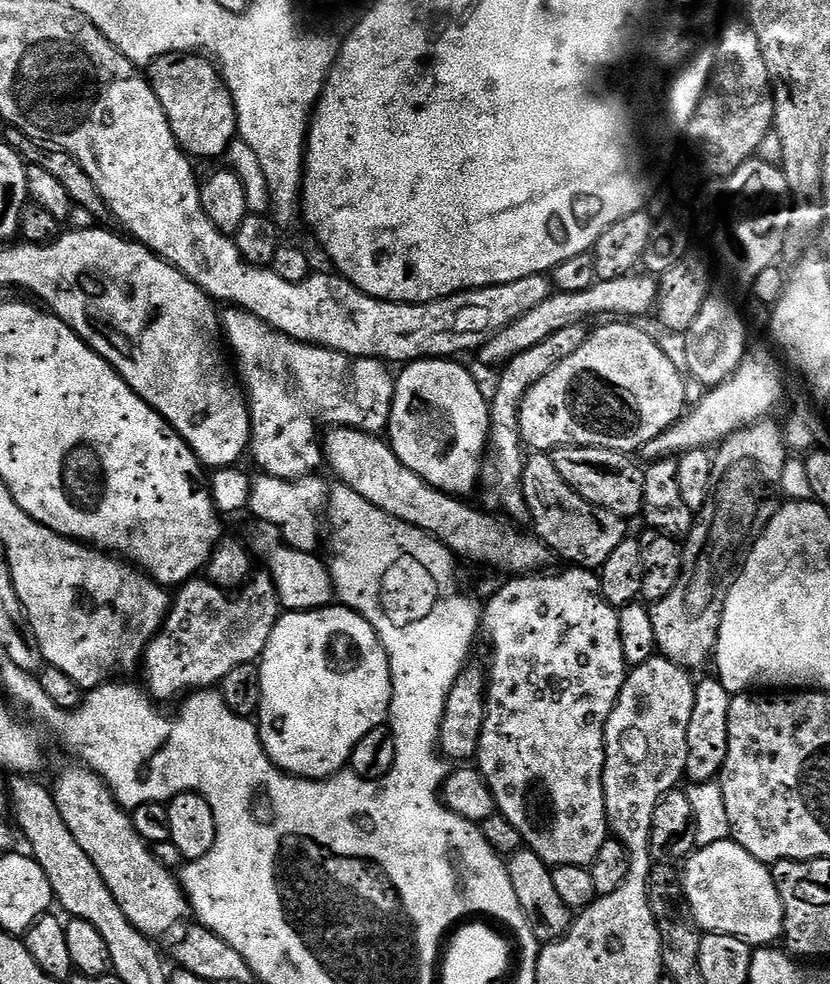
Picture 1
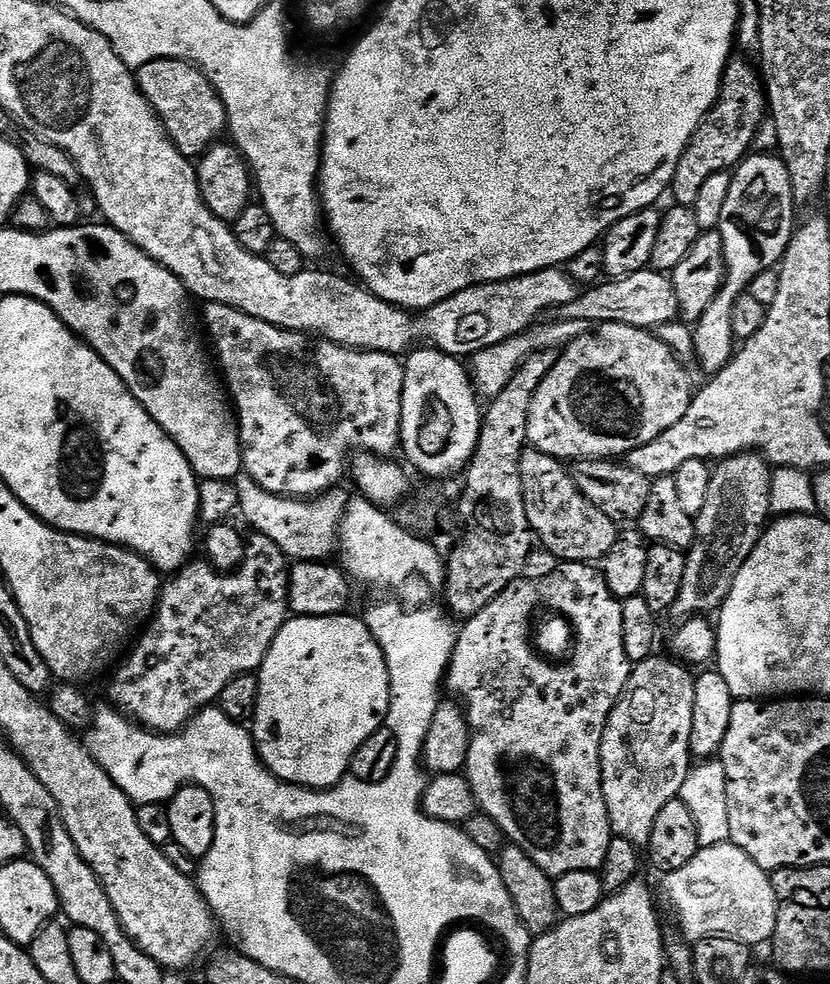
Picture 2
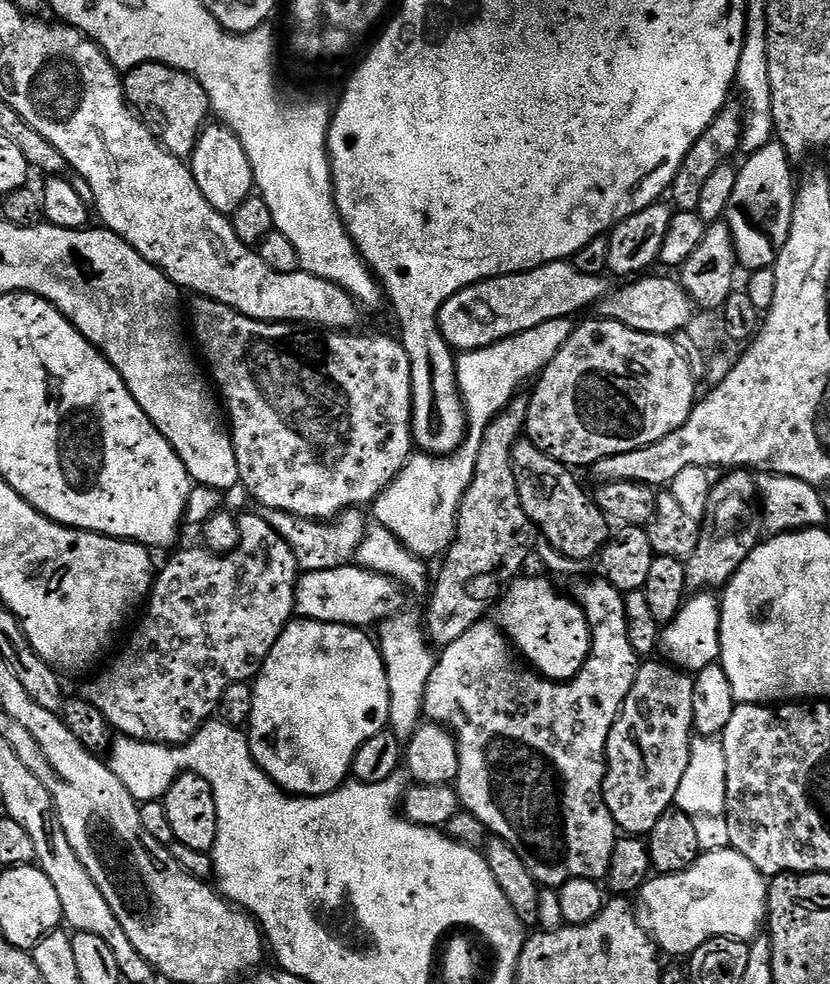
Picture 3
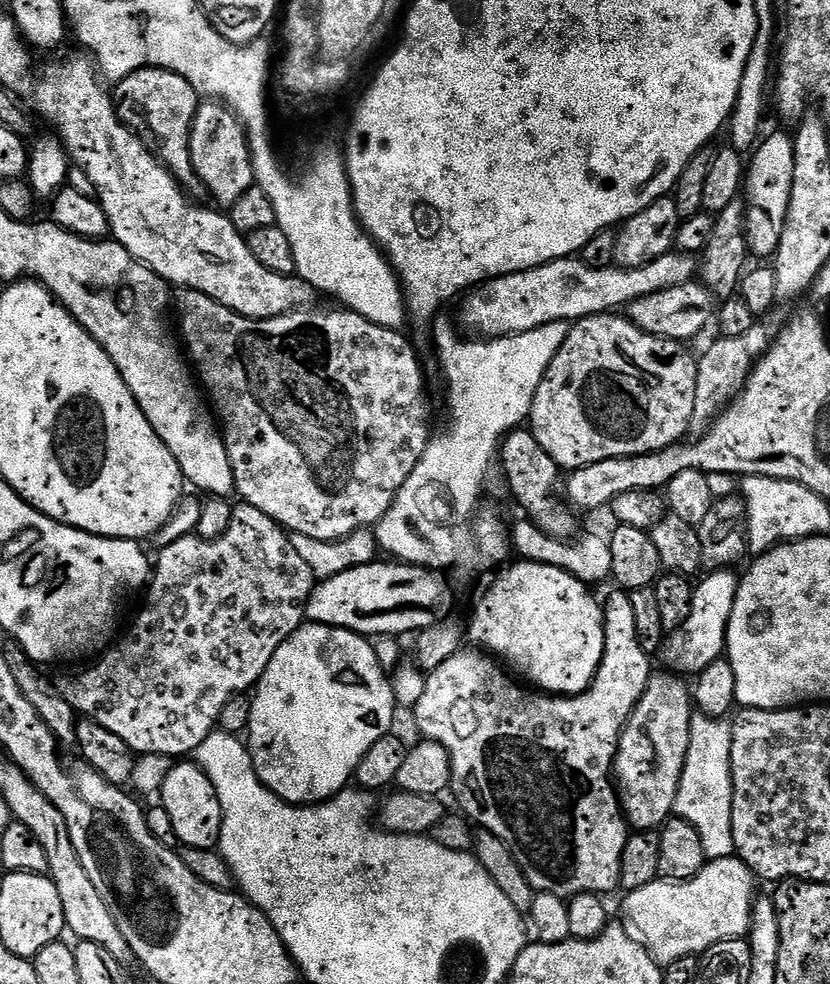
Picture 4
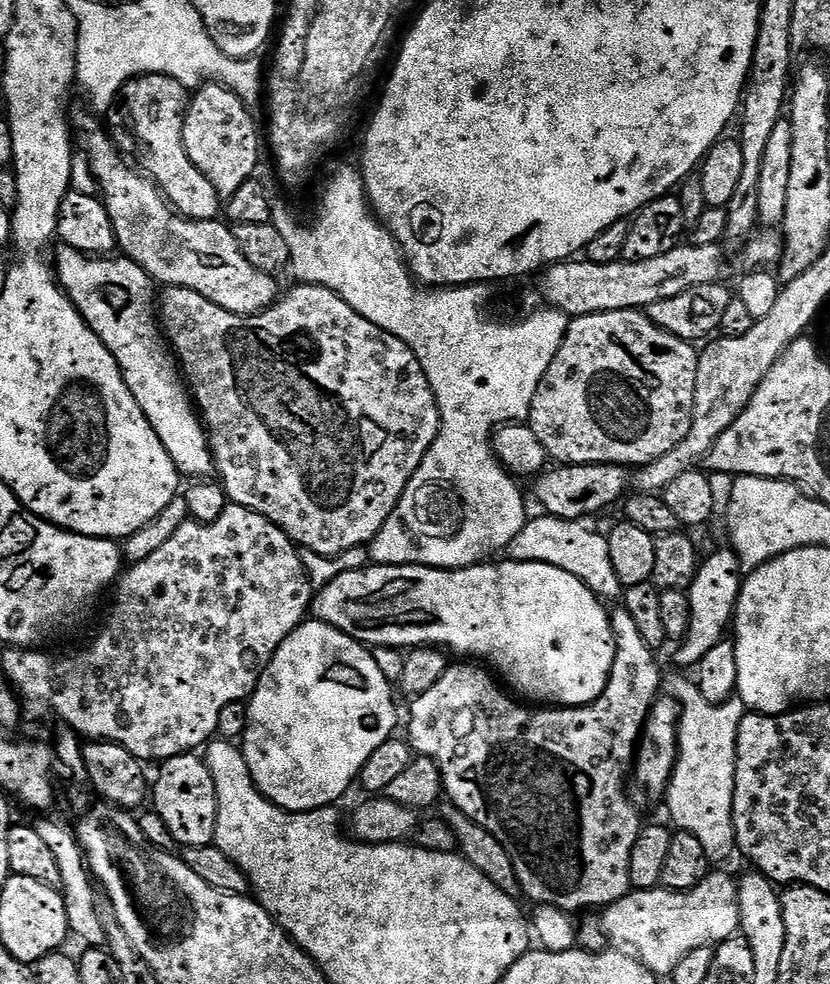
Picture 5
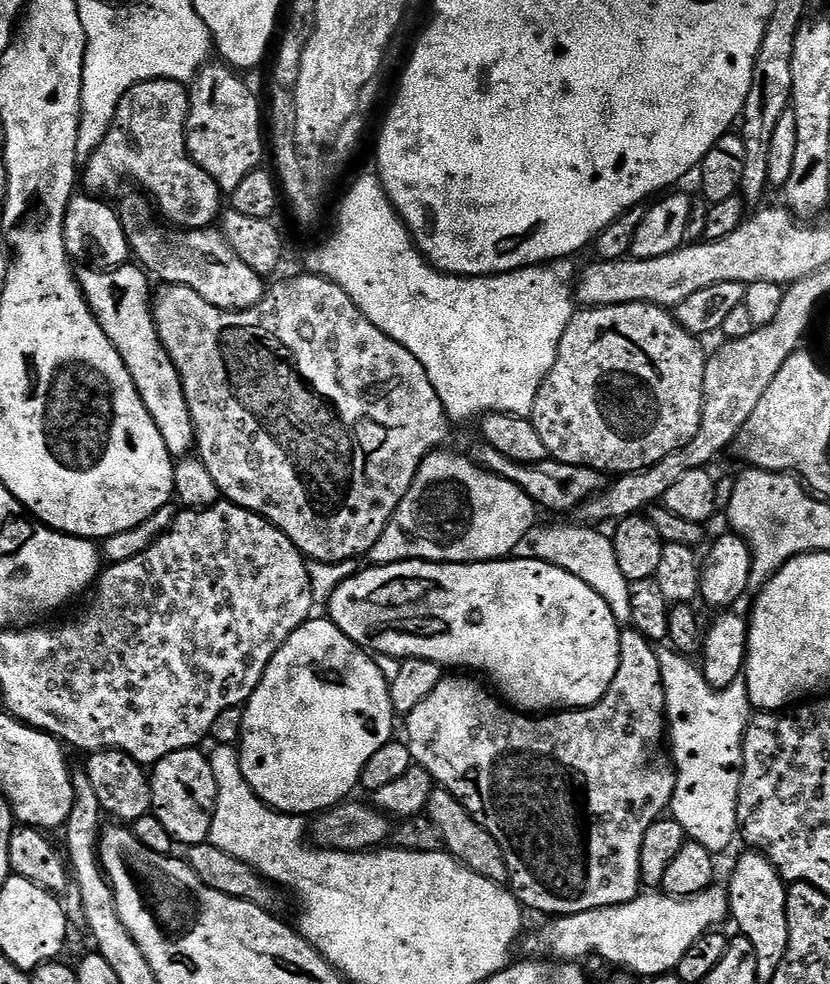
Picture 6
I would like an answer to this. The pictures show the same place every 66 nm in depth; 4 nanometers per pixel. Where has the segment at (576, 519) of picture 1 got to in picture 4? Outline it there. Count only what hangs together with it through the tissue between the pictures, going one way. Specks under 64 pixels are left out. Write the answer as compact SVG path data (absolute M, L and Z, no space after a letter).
M512 430L505 435L502 443L498 448L498 464L504 467L504 472L508 475L508 484L512 487L512 492L516 495L516 500L525 508L527 515L533 524L542 531L550 533L559 540L571 540L577 535L576 532L580 528L580 524L576 521L577 513L563 499L560 500L556 496L552 496L552 491L562 484L562 469L560 465L555 464L550 458L550 454L546 454L546 450L542 450L542 446L538 442L538 438L534 438L531 430Z

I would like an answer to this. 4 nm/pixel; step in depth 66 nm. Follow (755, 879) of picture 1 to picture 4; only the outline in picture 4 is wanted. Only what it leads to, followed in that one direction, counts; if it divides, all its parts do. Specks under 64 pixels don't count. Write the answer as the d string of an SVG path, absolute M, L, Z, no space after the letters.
M736 856L709 860L704 869L693 880L662 880L656 879L639 890L627 893L624 900L624 916L627 927L638 937L641 944L661 966L672 964L678 958L687 956L699 957L710 946L723 940L738 940L747 937L752 926L752 872Z

